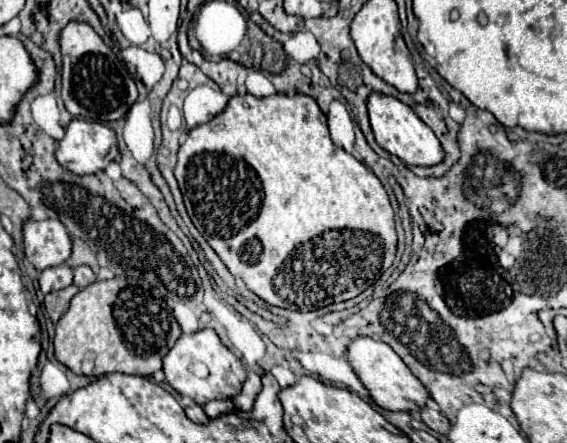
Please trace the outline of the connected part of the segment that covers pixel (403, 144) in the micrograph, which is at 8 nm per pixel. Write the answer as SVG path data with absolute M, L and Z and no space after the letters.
M375 92L375 94L369 94L367 110L369 110L369 122L375 134L375 140L389 154L401 158L405 164L417 164L417 166L433 166L443 160L443 148L437 136L433 134L433 130L401 100Z

